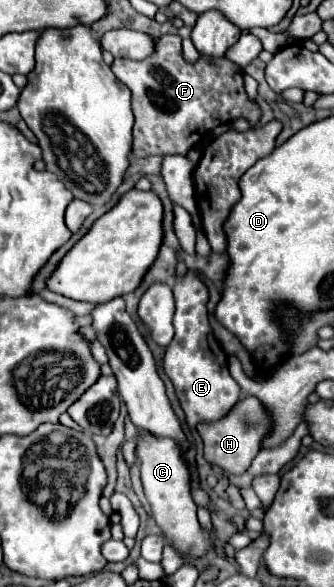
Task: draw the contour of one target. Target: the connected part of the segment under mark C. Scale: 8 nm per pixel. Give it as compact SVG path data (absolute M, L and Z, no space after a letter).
M150 434L138 436L138 448L136 454L140 458L140 470L142 470L142 484L146 498L152 506L152 516L156 524L162 528L168 544L172 544L178 552L184 556L202 556L208 548L212 548L210 536L206 530L202 530L198 518L196 518L196 504L190 496L188 486L188 470L184 460L180 458L180 448L170 438L156 438Z

